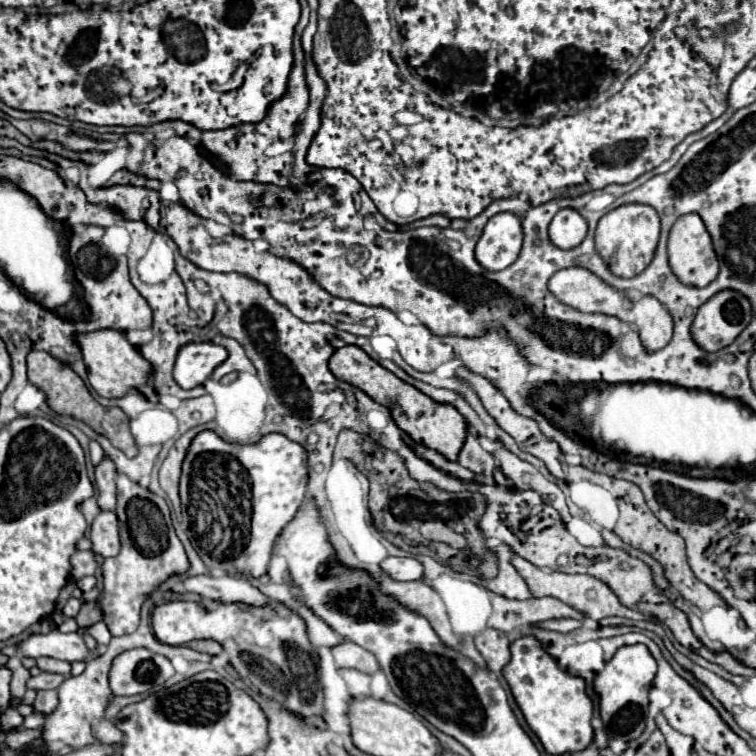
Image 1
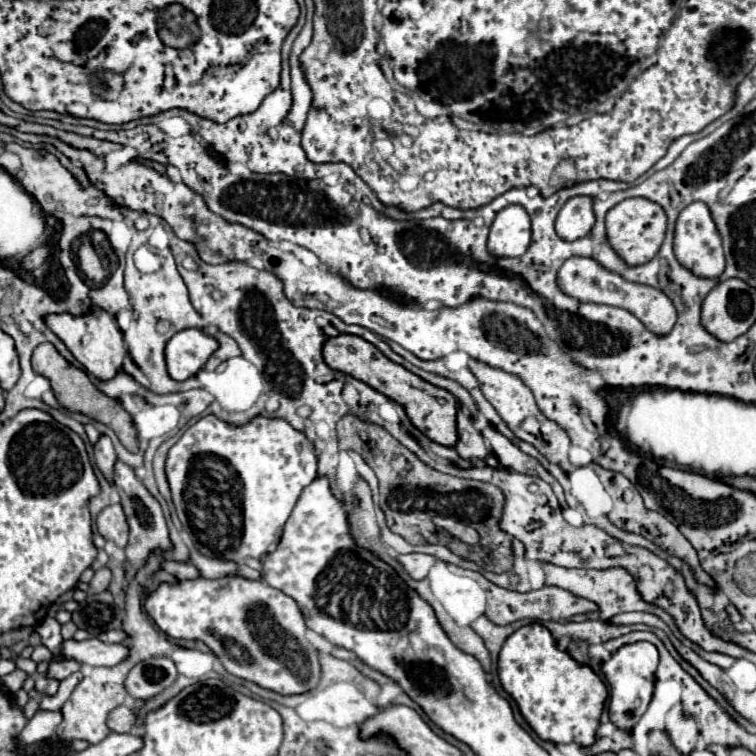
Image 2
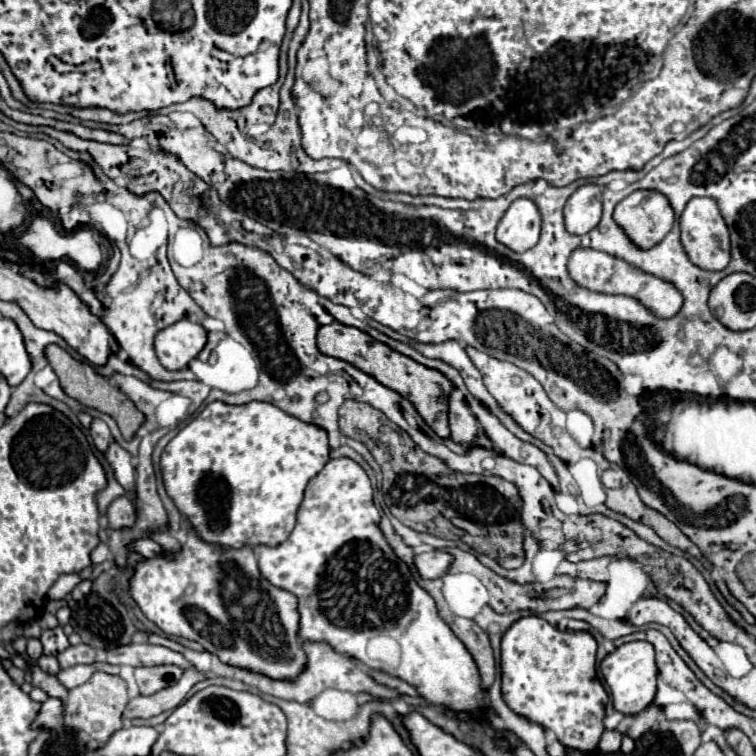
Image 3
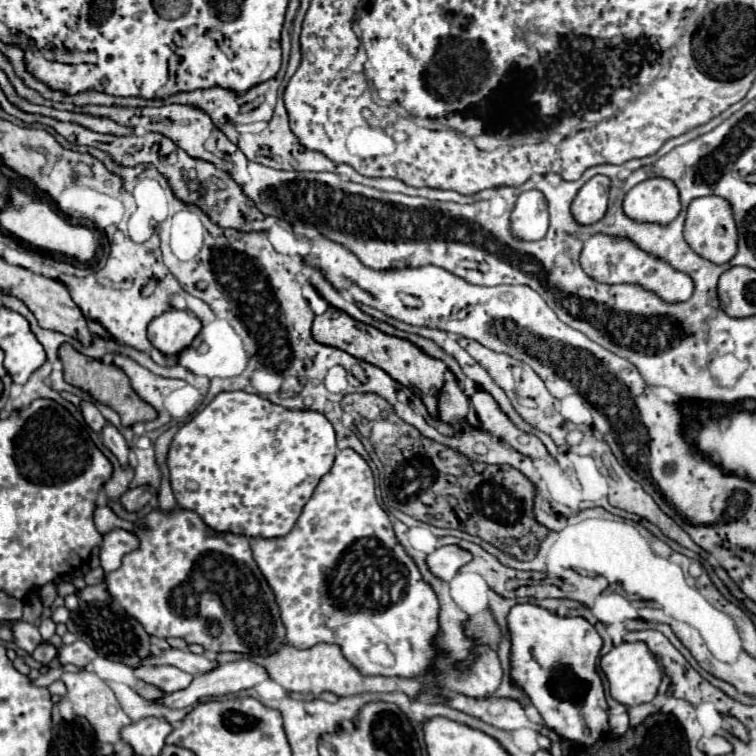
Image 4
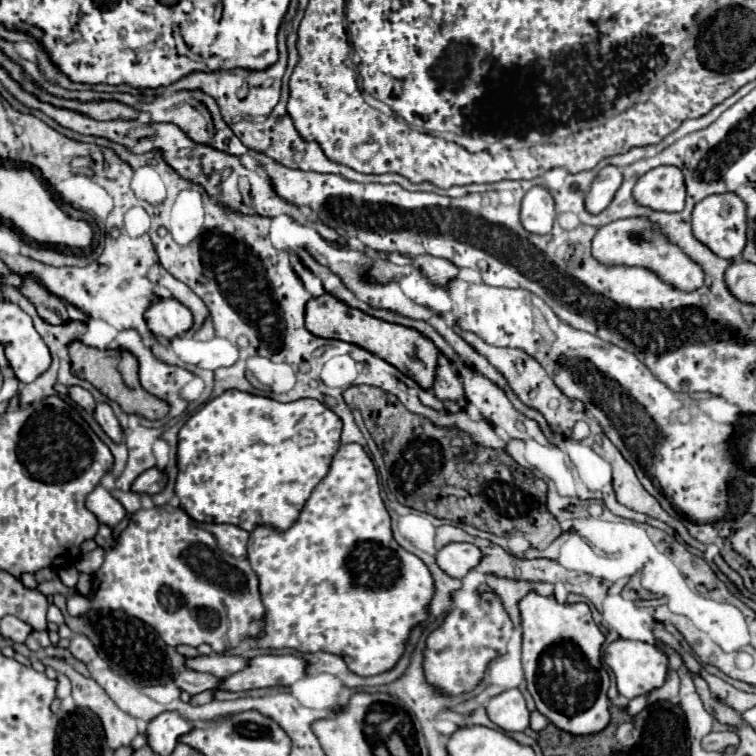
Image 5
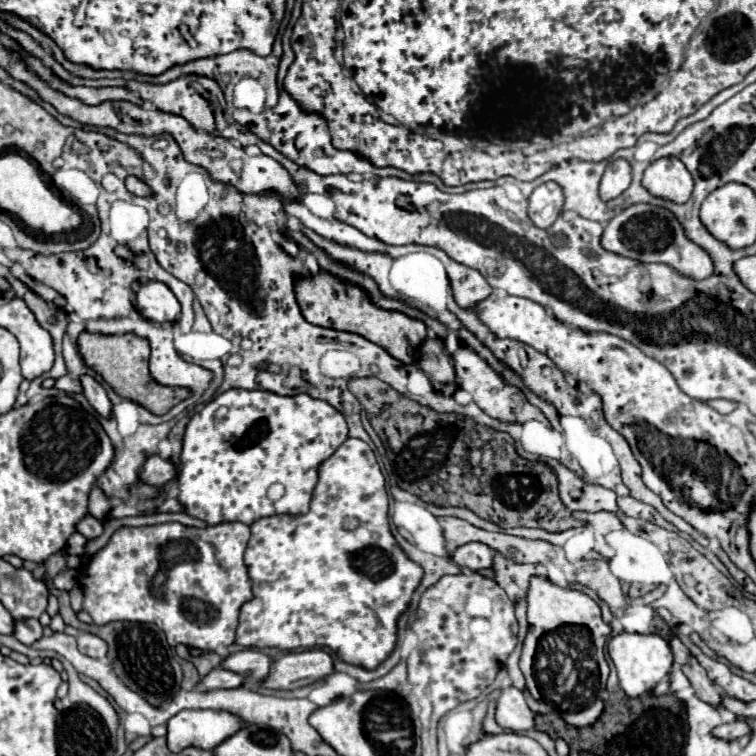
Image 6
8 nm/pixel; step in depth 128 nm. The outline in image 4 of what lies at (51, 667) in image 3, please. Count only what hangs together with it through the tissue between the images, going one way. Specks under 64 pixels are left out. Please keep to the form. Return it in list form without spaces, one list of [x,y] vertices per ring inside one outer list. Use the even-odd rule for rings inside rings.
[[[40,642],[32,652],[32,658],[40,662],[50,662],[54,656],[56,656],[56,648],[50,642]]]

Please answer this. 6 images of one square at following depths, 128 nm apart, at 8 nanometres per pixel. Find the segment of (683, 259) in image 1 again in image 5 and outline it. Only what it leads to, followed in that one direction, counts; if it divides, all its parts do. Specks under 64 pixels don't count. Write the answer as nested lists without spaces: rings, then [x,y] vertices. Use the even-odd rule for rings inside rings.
[[[734,192],[712,194],[698,202],[692,212],[694,236],[722,258],[738,258],[746,246],[746,204]]]

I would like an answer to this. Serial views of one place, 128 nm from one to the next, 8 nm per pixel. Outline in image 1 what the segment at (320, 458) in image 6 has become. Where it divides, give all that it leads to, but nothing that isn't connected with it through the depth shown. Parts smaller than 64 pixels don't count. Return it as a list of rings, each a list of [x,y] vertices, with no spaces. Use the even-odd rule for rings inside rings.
[[[214,430],[192,438],[180,474],[182,518],[194,550],[210,570],[254,578],[266,574],[274,540],[306,498],[306,458],[304,446],[278,432],[256,444],[224,442]]]

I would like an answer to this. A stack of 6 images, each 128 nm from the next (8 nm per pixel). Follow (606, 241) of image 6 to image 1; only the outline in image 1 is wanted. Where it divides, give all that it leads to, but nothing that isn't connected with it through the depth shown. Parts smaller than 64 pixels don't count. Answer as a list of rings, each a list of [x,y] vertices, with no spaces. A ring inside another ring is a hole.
[[[582,266],[562,268],[562,270],[558,270],[558,272],[550,278],[548,286],[550,286],[552,294],[554,294],[560,302],[564,302],[564,304],[568,304],[568,306],[572,306],[572,308],[576,308],[576,310],[580,310],[580,312],[610,314],[610,316],[616,316],[616,318],[620,318],[620,320],[624,320],[624,322],[636,324],[638,330],[640,330],[642,344],[644,344],[644,348],[646,348],[648,352],[656,352],[656,350],[664,348],[664,346],[670,342],[670,338],[672,338],[672,316],[670,316],[670,312],[666,310],[664,304],[660,304],[654,296],[642,296],[640,300],[632,302],[632,300],[626,298],[626,294],[624,294],[622,290],[612,288],[610,284],[606,284],[604,280],[600,280],[600,278],[598,278],[594,272],[590,272],[588,268],[582,268]]]

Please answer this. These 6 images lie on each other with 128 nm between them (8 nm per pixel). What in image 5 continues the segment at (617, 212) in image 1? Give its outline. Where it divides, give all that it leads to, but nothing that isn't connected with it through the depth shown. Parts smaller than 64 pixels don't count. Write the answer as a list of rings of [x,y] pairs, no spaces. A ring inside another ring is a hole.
[[[676,166],[652,168],[636,182],[634,198],[652,210],[680,212],[686,200],[684,174]]]

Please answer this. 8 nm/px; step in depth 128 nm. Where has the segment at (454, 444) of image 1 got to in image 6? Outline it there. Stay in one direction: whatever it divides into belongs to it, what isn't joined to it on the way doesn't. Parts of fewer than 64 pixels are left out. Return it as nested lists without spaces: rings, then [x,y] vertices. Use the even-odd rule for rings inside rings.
[[[320,270],[310,278],[298,278],[294,292],[296,292],[296,302],[302,310],[302,316],[308,322],[316,326],[360,334],[370,342],[382,346],[390,356],[398,358],[400,362],[404,364],[416,362],[416,354],[418,354],[416,348],[426,340],[426,326],[422,320],[376,306],[360,286],[348,284],[346,280],[340,280],[338,276],[326,270]]]

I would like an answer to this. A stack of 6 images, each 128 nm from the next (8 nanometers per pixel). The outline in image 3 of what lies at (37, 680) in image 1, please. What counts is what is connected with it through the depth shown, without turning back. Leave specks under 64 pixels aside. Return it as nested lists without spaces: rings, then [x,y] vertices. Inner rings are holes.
[[[88,644],[70,646],[70,648],[66,648],[64,652],[58,654],[58,662],[60,662],[60,668],[70,668],[74,664],[94,664],[96,652]]]

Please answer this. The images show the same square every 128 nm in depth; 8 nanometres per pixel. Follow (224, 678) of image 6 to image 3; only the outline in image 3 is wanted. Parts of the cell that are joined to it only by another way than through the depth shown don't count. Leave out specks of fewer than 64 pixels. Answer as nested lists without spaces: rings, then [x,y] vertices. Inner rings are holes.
[[[140,666],[134,668],[134,676],[140,688],[140,694],[148,696],[148,694],[156,694],[162,688],[168,688],[172,684],[176,684],[180,680],[184,670],[180,670],[178,666]]]

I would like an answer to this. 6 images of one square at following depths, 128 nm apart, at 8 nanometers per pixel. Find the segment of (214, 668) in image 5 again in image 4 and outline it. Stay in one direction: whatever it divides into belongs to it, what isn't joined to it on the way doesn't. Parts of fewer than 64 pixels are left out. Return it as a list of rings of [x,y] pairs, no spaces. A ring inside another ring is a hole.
[[[174,648],[162,652],[162,656],[150,656],[148,664],[170,664],[170,666],[176,666],[176,668],[180,668],[184,672],[194,674],[194,676],[210,672],[212,668],[218,666],[216,660],[192,654],[190,650],[174,650]]]

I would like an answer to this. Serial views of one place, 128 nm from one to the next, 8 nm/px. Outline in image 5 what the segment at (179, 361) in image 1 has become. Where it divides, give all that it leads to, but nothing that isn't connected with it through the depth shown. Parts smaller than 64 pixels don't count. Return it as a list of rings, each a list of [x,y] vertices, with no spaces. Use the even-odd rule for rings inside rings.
[[[156,298],[144,314],[148,328],[166,340],[184,334],[192,326],[190,310],[176,298]]]

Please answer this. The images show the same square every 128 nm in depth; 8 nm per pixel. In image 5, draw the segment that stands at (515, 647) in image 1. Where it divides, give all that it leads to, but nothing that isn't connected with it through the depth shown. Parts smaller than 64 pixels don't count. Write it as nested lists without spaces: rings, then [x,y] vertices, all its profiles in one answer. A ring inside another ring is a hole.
[[[528,592],[522,602],[520,602],[520,614],[522,614],[522,668],[524,668],[524,676],[526,676],[526,682],[528,682],[528,692],[532,694],[534,702],[536,702],[536,708],[538,712],[542,712],[554,726],[558,726],[560,730],[566,730],[570,734],[596,734],[600,730],[606,728],[608,720],[610,720],[610,712],[608,712],[608,706],[610,706],[610,700],[606,696],[608,692],[608,672],[604,670],[602,666],[602,656],[600,656],[600,648],[604,644],[604,634],[600,632],[600,628],[596,626],[596,622],[592,620],[592,612],[588,608],[586,602],[576,602],[576,604],[558,604],[558,600],[554,596],[540,596],[536,592]]]

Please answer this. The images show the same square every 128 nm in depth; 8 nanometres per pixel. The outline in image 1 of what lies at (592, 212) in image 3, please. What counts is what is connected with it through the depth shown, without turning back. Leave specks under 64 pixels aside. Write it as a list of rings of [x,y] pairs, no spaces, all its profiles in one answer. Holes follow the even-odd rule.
[[[562,208],[550,222],[550,240],[558,246],[558,248],[574,248],[578,246],[584,236],[586,236],[588,224],[586,220],[580,216],[578,210],[574,208]]]

